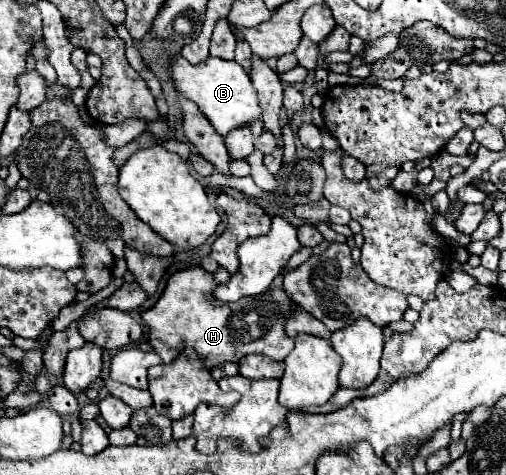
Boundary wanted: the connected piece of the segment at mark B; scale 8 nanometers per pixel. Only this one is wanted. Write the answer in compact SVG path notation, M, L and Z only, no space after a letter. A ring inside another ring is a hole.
M178 54L172 60L172 80L176 90L180 90L198 104L202 114L210 120L210 124L216 128L220 136L226 136L236 128L248 126L254 120L262 120L262 106L258 102L258 94L246 70L234 60L210 56L200 64L188 64L188 60Z

